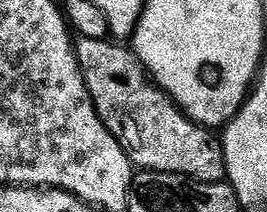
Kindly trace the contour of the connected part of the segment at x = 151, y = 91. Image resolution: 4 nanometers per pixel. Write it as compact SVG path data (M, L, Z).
M79 37L76 57L98 110L98 118L114 134L137 169L188 176L198 182L221 183L227 177L224 145L215 131L195 124L174 101L156 85L131 47L111 39Z

